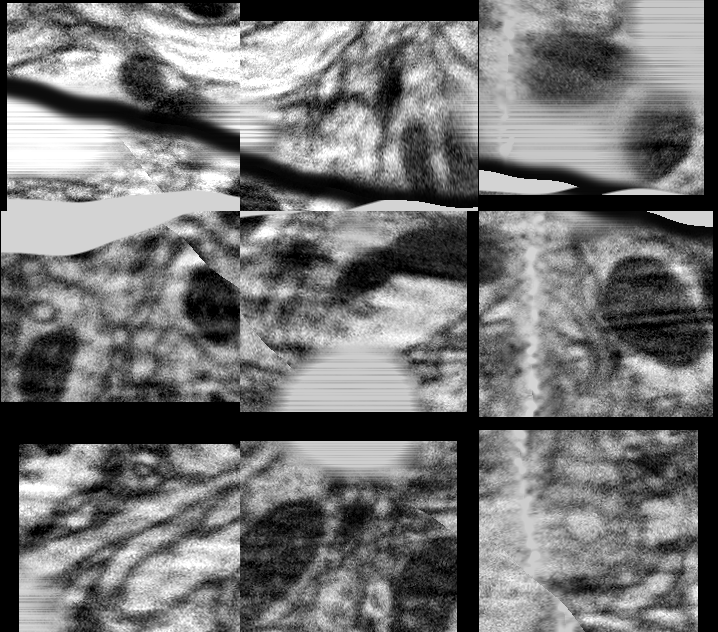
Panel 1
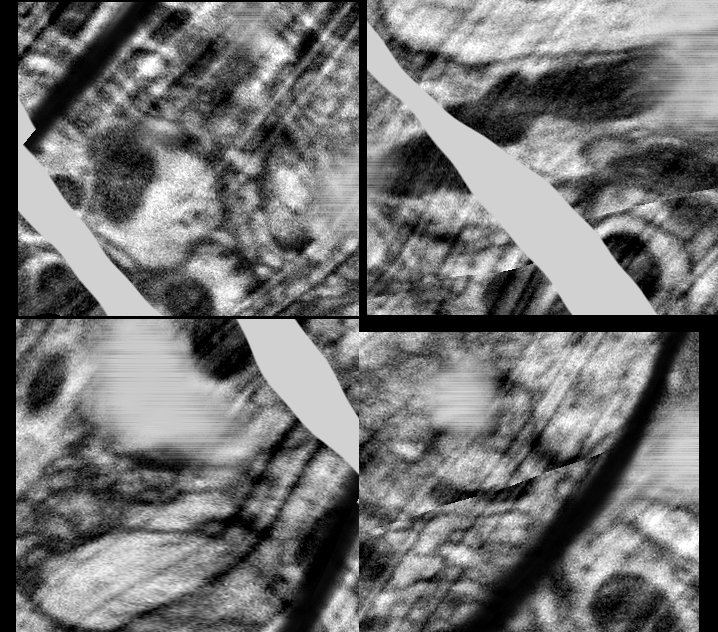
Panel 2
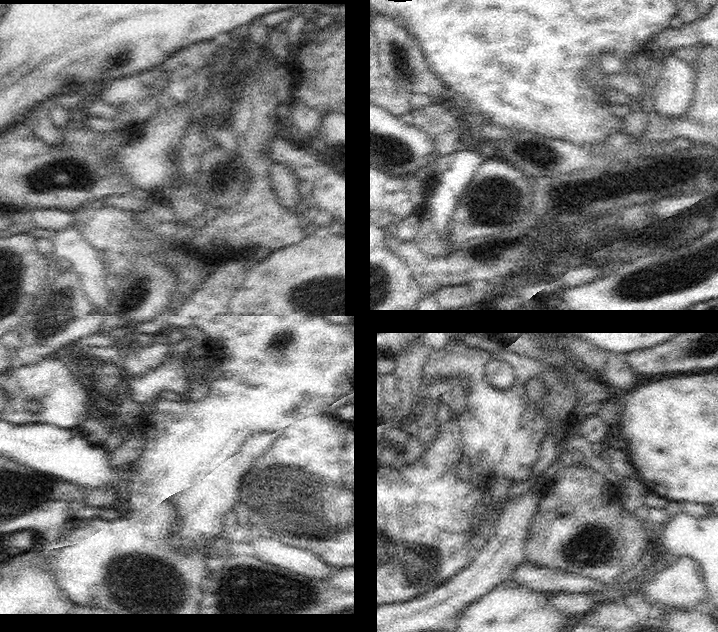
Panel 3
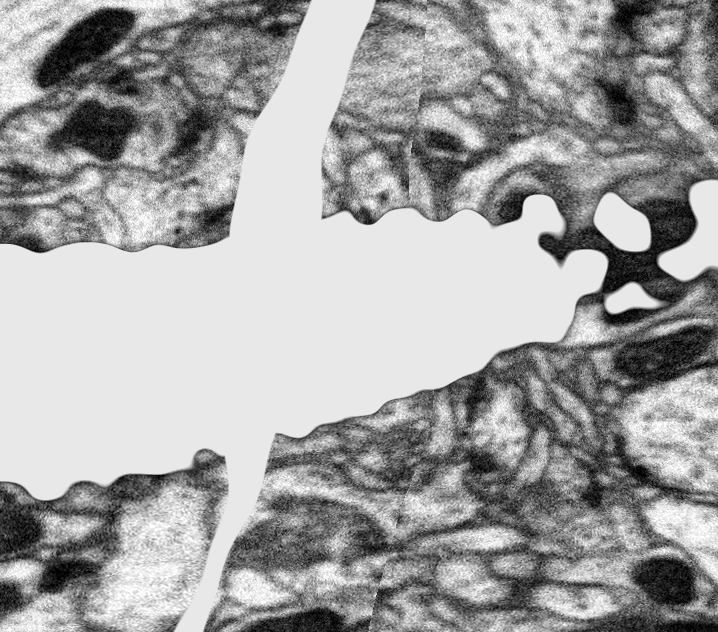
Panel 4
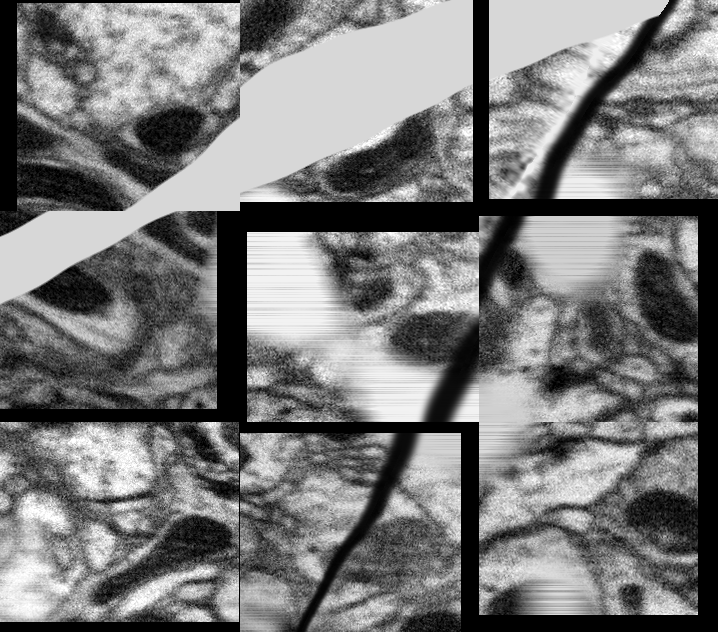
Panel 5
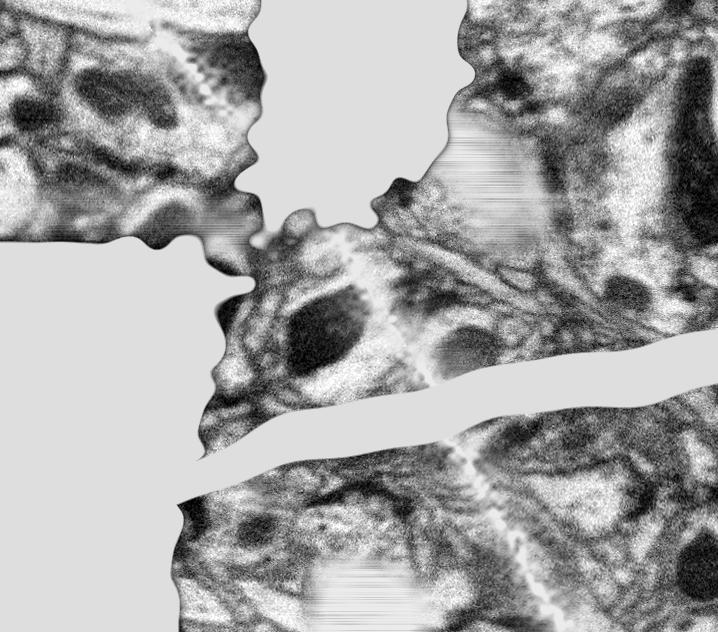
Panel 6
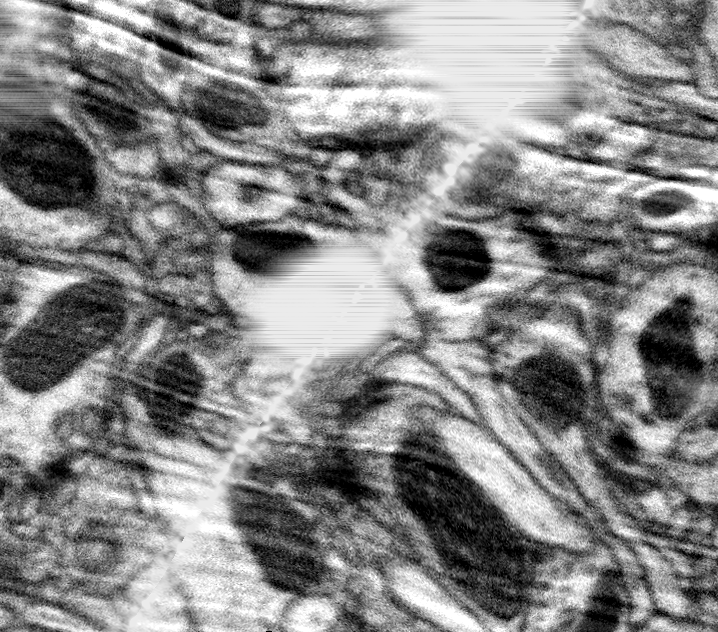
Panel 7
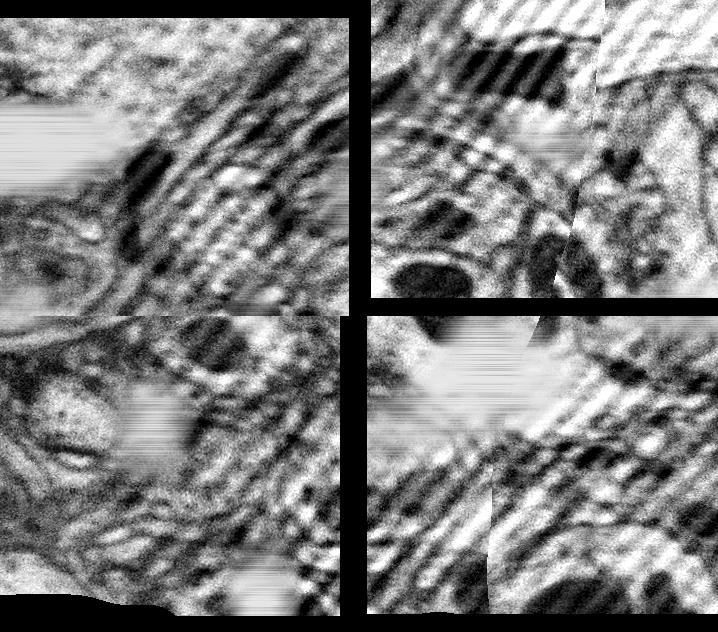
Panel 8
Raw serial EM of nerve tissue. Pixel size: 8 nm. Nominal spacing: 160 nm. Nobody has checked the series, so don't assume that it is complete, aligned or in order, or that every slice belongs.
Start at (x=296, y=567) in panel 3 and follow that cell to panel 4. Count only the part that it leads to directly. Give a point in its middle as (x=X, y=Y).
(x=255, y=588)

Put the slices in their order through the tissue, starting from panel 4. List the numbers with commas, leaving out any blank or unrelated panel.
4, 3, 5, 8, 6, 2, 1, 7

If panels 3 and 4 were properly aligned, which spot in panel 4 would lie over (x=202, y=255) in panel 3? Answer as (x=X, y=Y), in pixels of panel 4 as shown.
(x=192, y=213)

